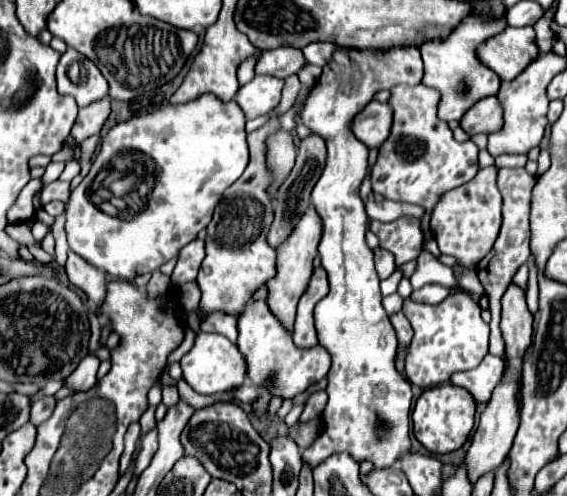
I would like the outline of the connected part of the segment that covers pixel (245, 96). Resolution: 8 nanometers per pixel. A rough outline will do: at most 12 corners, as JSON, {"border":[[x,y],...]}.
{"border":[[255,76],[235,102],[245,118],[271,112],[281,100],[283,80]]}

